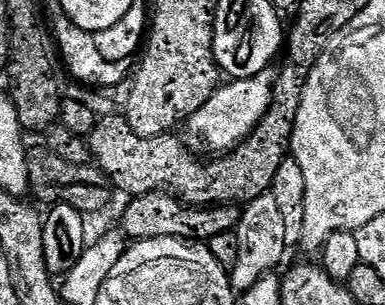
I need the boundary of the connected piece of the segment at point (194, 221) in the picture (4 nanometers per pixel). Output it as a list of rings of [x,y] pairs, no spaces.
[[[170,191],[150,192],[128,199],[121,231],[128,241],[173,238],[188,242],[209,242],[217,234],[234,232],[239,226],[240,209],[235,206],[192,206],[184,204]]]

